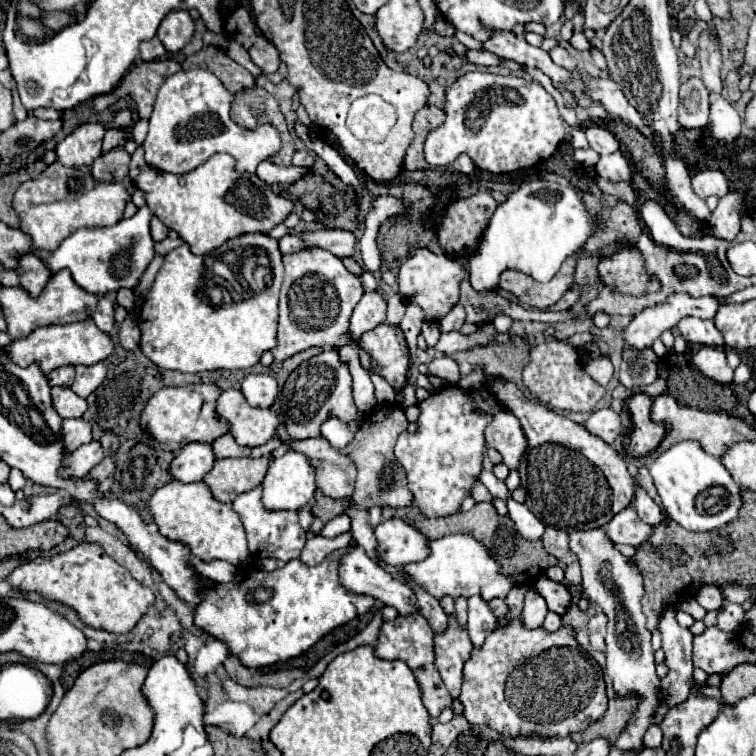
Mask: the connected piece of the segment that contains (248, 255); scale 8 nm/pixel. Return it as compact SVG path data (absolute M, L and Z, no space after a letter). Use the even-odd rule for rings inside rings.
M247 234L227 240L215 252L197 256L183 242L171 250L147 292L139 316L141 352L163 370L203 372L203 370L243 370L259 362L263 352L277 346L277 298L283 282L283 262L279 242L269 234Z

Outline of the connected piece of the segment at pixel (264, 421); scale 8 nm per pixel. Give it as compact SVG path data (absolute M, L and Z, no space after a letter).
M223 390L215 412L219 420L229 424L229 434L241 446L259 446L275 436L279 416L271 408L253 408L245 402L239 390Z

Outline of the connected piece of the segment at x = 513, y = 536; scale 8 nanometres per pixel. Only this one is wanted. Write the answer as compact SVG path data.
M477 502L469 512L459 512L459 514L453 514L453 516L435 518L435 520L423 518L415 506L407 506L407 508L383 508L383 518L385 520L389 520L389 518L407 520L407 524L411 524L413 528L419 528L419 532L423 532L423 536L427 536L429 540L443 538L443 536L455 534L455 532L463 532L463 534L475 536L475 540L479 540L491 552L491 556L495 556L495 560L499 560L499 568L503 568L503 572L507 572L507 576L511 576L511 582L519 584L519 586L533 584L535 580L539 580L539 576L549 566L557 564L557 558L551 556L549 552L545 552L541 540L537 540L537 542L525 540L521 534L517 534L517 528L515 528L513 520L505 518L505 516L499 516L493 504Z

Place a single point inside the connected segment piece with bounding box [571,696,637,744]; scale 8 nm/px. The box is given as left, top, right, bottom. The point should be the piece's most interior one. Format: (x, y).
(620, 709)

